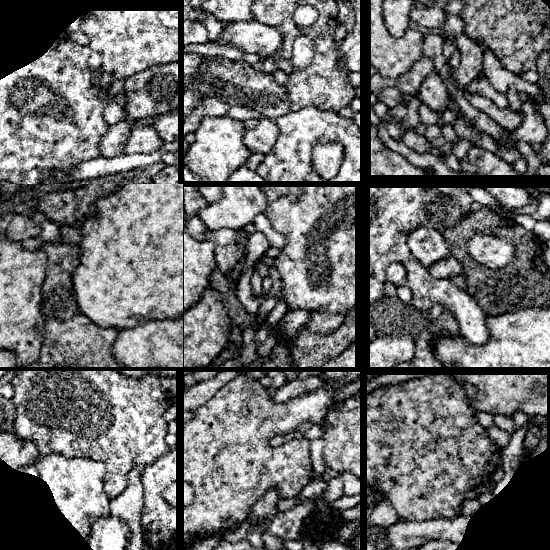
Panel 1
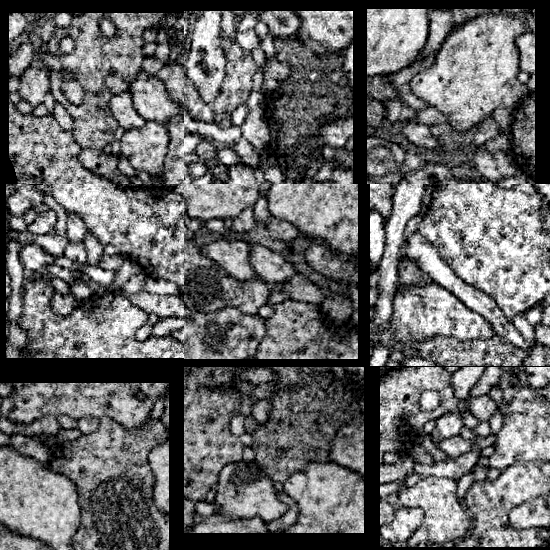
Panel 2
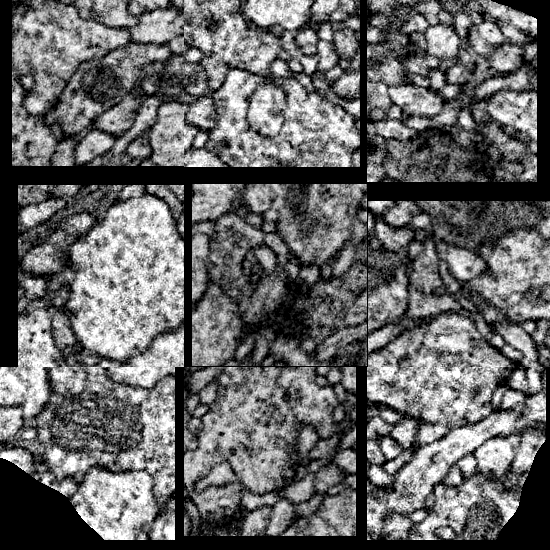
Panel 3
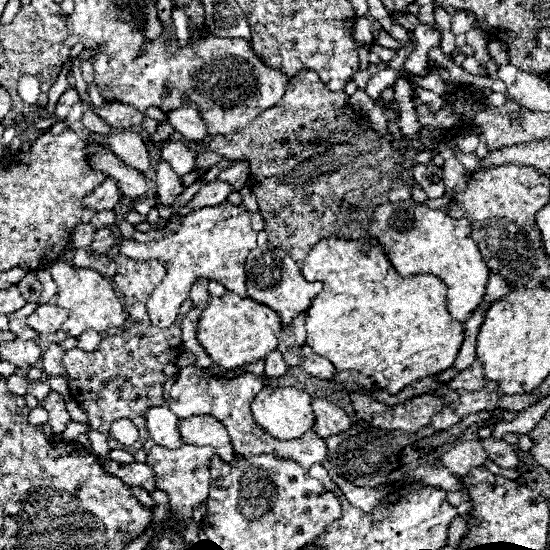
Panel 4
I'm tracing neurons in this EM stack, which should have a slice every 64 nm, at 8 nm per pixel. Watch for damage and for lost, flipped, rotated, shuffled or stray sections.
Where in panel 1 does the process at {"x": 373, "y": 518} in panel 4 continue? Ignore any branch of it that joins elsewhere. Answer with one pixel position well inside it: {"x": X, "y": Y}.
{"x": 27, "y": 109}

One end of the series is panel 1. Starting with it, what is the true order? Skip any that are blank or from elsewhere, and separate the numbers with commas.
1, 3, 2, 4

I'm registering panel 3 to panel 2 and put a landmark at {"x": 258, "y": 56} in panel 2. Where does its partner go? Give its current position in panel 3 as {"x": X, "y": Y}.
{"x": 517, "y": 171}

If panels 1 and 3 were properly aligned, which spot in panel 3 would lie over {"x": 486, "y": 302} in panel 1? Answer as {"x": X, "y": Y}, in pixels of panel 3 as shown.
{"x": 458, "y": 233}

